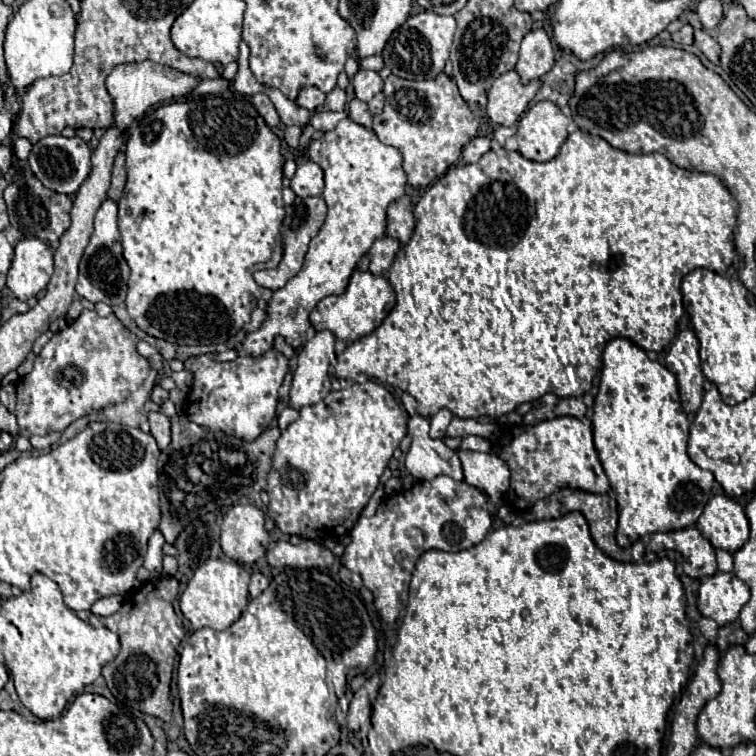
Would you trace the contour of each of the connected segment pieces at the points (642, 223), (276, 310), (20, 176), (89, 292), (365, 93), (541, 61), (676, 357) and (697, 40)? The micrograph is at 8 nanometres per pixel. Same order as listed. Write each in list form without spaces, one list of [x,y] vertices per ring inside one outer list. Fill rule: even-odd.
[[[582,130],[572,132],[572,134],[566,138],[564,146],[560,148],[558,156],[552,158],[552,160],[548,160],[548,162],[534,162],[534,160],[524,158],[520,152],[510,152],[510,150],[500,148],[500,150],[490,150],[490,152],[486,152],[486,154],[480,158],[480,162],[476,162],[476,164],[464,164],[464,168],[462,168],[462,166],[450,168],[450,170],[420,198],[420,202],[418,202],[416,208],[414,208],[414,216],[416,216],[414,234],[412,234],[410,242],[400,248],[400,252],[396,254],[396,258],[394,258],[394,262],[392,262],[392,266],[390,266],[390,270],[388,270],[388,280],[390,280],[390,284],[394,286],[394,292],[396,292],[396,306],[394,306],[394,310],[384,318],[384,322],[382,322],[372,334],[368,334],[368,336],[364,336],[364,338],[360,338],[360,340],[356,340],[356,342],[352,342],[352,344],[346,346],[346,350],[337,357],[336,376],[338,376],[338,378],[346,378],[346,380],[356,380],[360,374],[366,374],[368,378],[376,378],[376,380],[386,382],[386,384],[390,384],[390,386],[394,386],[394,388],[400,388],[400,390],[404,390],[404,392],[408,392],[410,396],[416,398],[416,402],[420,404],[420,406],[418,406],[418,414],[424,416],[424,418],[434,416],[440,408],[448,408],[448,410],[450,410],[454,416],[458,416],[458,418],[480,418],[480,416],[484,416],[484,414],[488,414],[488,416],[502,416],[502,414],[512,412],[518,404],[522,404],[522,402],[534,402],[534,400],[538,400],[538,398],[542,398],[544,394],[550,394],[550,392],[552,392],[552,394],[558,392],[560,398],[570,398],[570,396],[580,398],[582,394],[586,394],[586,392],[592,388],[592,380],[594,380],[594,376],[596,376],[596,372],[598,372],[598,368],[600,368],[600,364],[602,364],[602,350],[604,350],[604,344],[606,344],[606,342],[610,342],[610,340],[614,340],[614,338],[628,338],[628,340],[632,340],[634,344],[638,344],[638,346],[640,346],[642,350],[646,350],[646,352],[648,352],[648,350],[650,350],[650,352],[662,352],[662,350],[672,342],[672,338],[674,338],[674,334],[677,332],[677,323],[685,313],[682,296],[680,296],[680,282],[682,282],[682,278],[684,278],[688,272],[696,270],[696,268],[708,268],[708,270],[712,270],[712,272],[726,274],[728,266],[732,264],[732,260],[736,257],[734,246],[732,246],[732,232],[734,232],[734,226],[736,226],[736,210],[734,210],[730,192],[726,190],[726,186],[724,186],[716,176],[712,176],[712,174],[702,174],[702,172],[690,172],[690,170],[678,168],[676,164],[672,164],[670,160],[666,160],[666,156],[662,156],[662,154],[658,154],[658,152],[640,154],[640,156],[638,156],[638,154],[628,154],[628,152],[624,152],[624,150],[612,148],[612,146],[610,146],[606,140],[602,140],[600,136],[592,136],[592,134],[582,132]]]
[[[344,118],[332,132],[326,132],[320,140],[314,140],[308,148],[310,160],[324,170],[324,192],[328,214],[318,236],[312,238],[302,270],[288,280],[288,284],[272,294],[266,308],[262,326],[248,334],[244,340],[244,352],[248,356],[264,356],[276,336],[282,336],[292,348],[302,346],[302,338],[310,324],[310,312],[326,296],[340,296],[356,268],[356,262],[370,250],[372,242],[386,232],[386,208],[392,200],[404,194],[406,174],[402,170],[402,156],[396,148],[386,146],[378,136]]]
[[[18,172],[14,176],[14,180],[4,190],[4,200],[8,206],[10,224],[14,228],[18,228],[26,238],[42,238],[44,240],[44,228],[50,228],[60,238],[66,232],[66,228],[70,228],[70,208],[72,208],[70,196],[60,194],[60,192],[50,192],[50,188],[46,188],[30,172],[28,174]]]
[[[104,200],[102,206],[96,212],[94,218],[94,232],[90,236],[90,242],[84,250],[82,262],[80,262],[80,278],[76,284],[76,292],[80,298],[86,298],[90,302],[104,302],[108,306],[118,306],[126,298],[126,282],[130,268],[122,256],[122,246],[120,246],[120,234],[116,226],[116,202]]]
[[[358,70],[358,74],[356,74],[354,80],[352,80],[352,86],[354,86],[354,92],[356,92],[356,98],[358,98],[358,100],[370,102],[372,96],[382,90],[384,82],[382,82],[382,78],[380,78],[376,72]]]
[[[532,30],[524,36],[516,72],[524,84],[542,78],[554,66],[554,50],[544,30]]]
[[[692,330],[678,332],[666,354],[666,368],[676,376],[680,388],[680,400],[684,412],[696,412],[702,404],[704,374],[698,356],[700,344]]]
[[[694,30],[694,46],[698,46],[702,50],[702,54],[718,64],[718,54],[720,54],[720,44],[706,32],[706,30]]]

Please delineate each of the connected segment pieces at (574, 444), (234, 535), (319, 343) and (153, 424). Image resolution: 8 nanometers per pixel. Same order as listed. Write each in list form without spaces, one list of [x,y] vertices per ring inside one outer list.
[[[572,416],[544,420],[534,426],[522,424],[508,430],[498,442],[498,456],[510,468],[514,494],[528,506],[550,496],[558,488],[576,488],[592,494],[606,494],[610,490],[608,478],[594,448],[592,428]]]
[[[254,504],[232,506],[222,520],[220,544],[228,558],[252,564],[270,548],[270,534],[264,528],[264,512]]]
[[[330,330],[316,332],[310,338],[300,354],[298,366],[294,370],[294,380],[290,388],[290,406],[302,408],[320,402],[332,388],[330,388],[330,356],[334,356],[336,338]]]
[[[150,412],[148,422],[150,422],[150,434],[156,438],[160,450],[166,448],[170,444],[170,420],[160,412]]]

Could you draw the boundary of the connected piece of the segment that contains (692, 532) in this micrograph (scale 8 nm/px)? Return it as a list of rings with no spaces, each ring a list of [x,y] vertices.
[[[696,526],[652,534],[648,548],[652,552],[666,548],[680,552],[684,558],[684,574],[690,578],[706,578],[718,570],[714,546],[698,532]]]

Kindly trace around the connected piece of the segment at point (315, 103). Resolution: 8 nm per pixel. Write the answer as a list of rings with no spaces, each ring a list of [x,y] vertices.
[[[302,88],[298,94],[298,104],[306,110],[316,110],[320,106],[324,106],[326,94],[320,92],[318,88]]]

